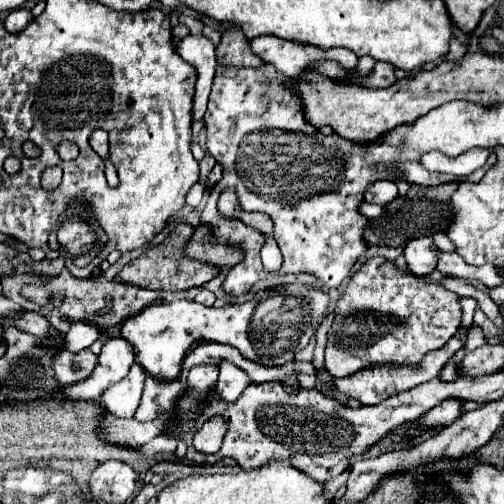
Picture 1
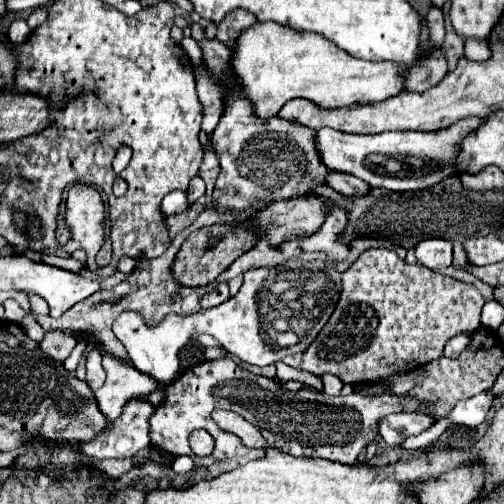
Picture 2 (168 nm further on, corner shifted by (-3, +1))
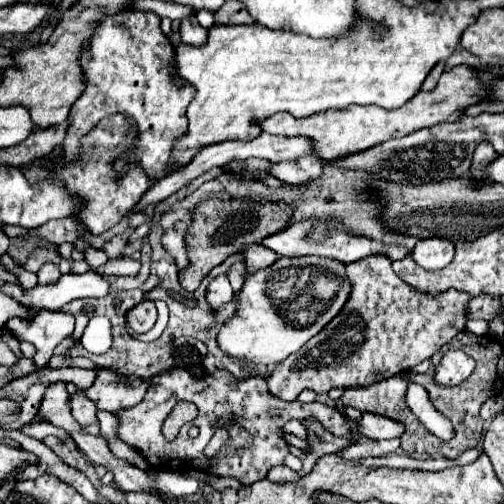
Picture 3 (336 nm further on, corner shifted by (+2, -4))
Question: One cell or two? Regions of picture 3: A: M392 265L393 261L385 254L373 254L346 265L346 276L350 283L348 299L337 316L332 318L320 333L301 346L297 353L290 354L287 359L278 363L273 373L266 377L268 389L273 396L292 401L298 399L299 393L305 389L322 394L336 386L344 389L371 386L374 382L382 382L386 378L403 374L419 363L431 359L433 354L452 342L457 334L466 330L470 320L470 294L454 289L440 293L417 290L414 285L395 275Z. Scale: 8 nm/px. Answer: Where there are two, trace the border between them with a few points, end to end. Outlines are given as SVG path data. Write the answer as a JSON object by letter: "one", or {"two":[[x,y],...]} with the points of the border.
{"A":"one"}

